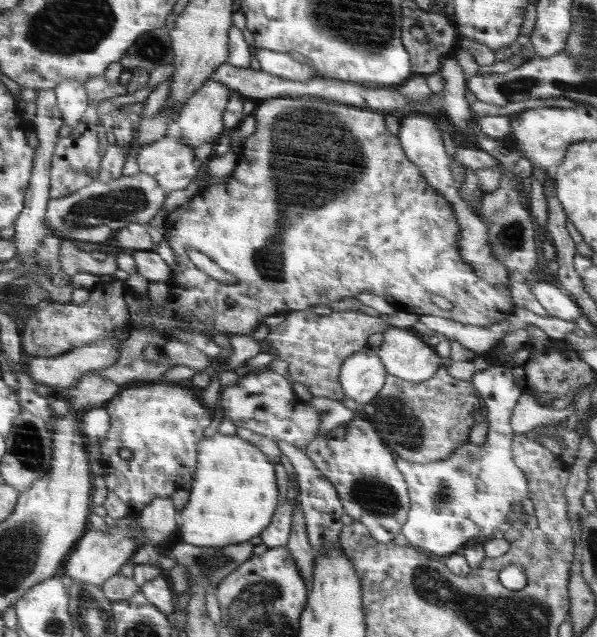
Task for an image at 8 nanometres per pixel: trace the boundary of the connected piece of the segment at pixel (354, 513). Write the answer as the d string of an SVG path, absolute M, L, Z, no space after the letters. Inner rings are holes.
M352 419L324 436L318 436L304 452L337 489L345 514L364 524L373 539L381 543L393 542L408 520L411 497L403 473L395 466L393 452L381 442L379 430L365 420Z

